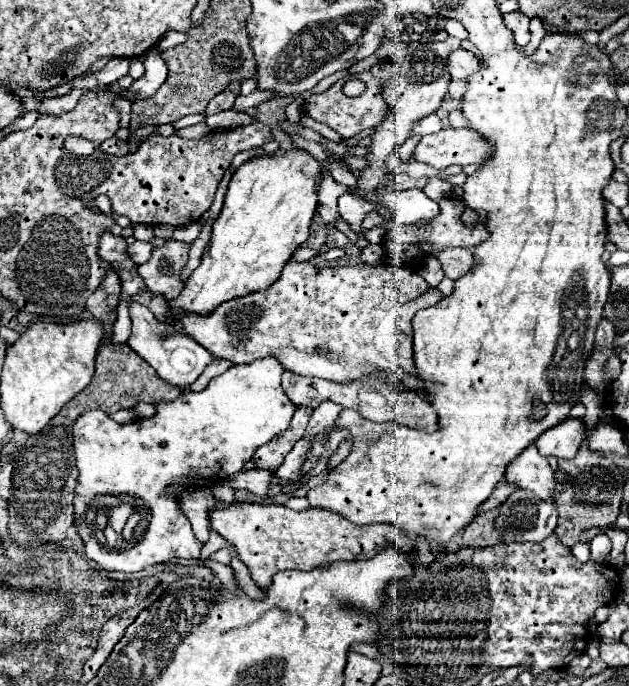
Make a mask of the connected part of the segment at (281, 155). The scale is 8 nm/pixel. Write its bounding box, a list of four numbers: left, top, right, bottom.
[167,151,321,323]

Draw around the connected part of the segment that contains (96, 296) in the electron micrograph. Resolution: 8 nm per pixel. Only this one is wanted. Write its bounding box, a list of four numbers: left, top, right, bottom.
[85,271,121,325]

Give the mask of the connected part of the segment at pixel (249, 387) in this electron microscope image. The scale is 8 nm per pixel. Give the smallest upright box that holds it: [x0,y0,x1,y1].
[73,357,295,573]

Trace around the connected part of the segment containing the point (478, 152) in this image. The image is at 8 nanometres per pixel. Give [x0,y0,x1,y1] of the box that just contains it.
[415,127,493,169]

